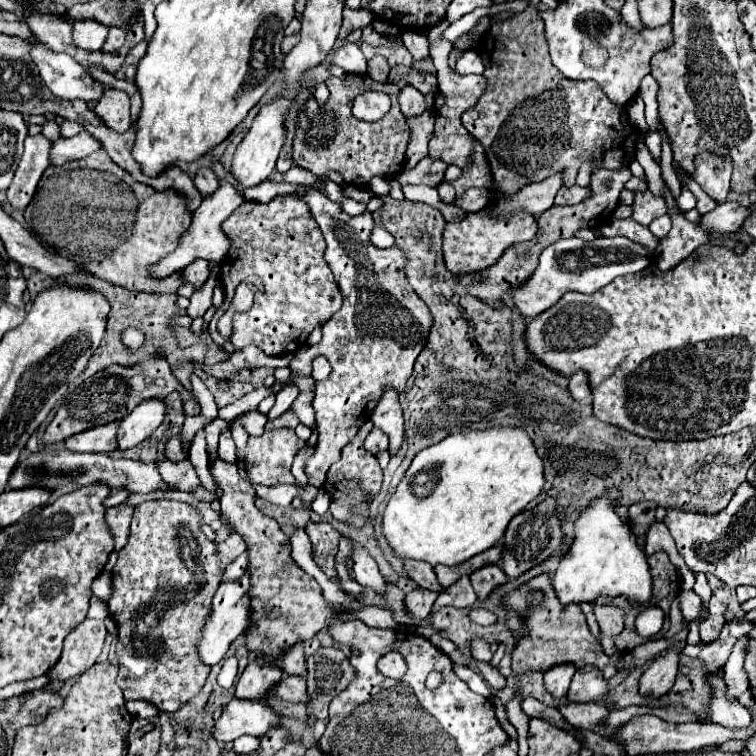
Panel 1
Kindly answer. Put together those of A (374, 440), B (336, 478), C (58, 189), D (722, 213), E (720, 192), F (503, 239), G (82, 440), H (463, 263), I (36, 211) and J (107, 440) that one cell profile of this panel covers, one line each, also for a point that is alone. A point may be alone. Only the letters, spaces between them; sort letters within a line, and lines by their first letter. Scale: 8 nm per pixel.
A
B
C I
D
E
F H
G J

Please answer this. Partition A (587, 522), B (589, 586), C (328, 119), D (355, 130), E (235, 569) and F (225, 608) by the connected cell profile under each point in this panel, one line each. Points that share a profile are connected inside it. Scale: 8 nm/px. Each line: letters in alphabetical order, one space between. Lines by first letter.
A B
C D
E
F

